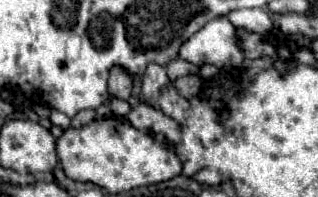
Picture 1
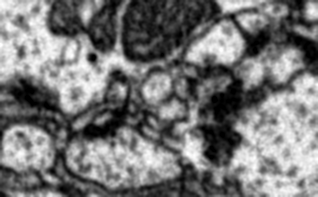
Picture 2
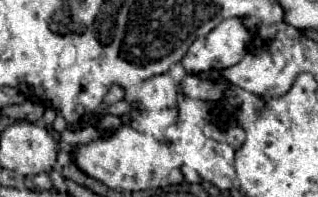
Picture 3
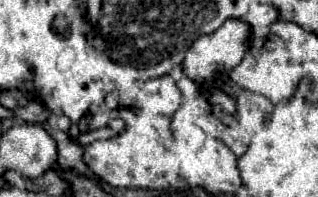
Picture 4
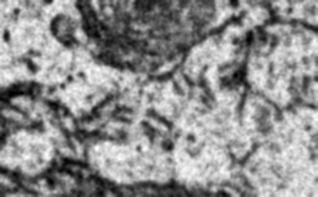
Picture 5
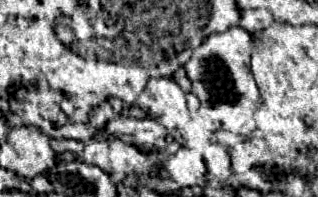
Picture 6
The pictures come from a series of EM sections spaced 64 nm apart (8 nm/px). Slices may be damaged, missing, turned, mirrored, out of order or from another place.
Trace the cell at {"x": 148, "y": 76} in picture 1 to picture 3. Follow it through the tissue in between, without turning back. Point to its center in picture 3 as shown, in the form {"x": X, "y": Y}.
{"x": 160, "y": 92}

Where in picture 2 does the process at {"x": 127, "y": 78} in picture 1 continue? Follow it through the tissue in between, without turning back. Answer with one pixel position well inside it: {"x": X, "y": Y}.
{"x": 119, "y": 91}

